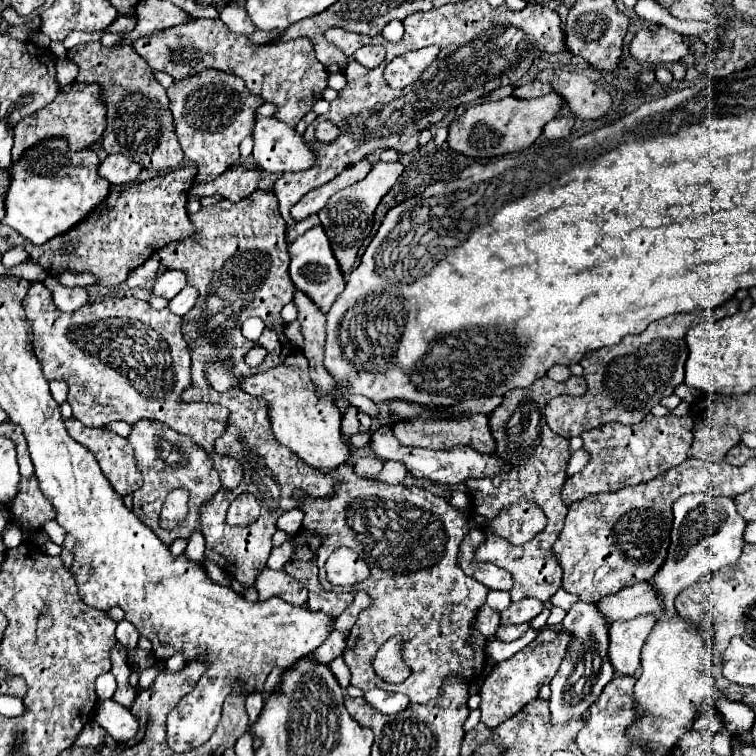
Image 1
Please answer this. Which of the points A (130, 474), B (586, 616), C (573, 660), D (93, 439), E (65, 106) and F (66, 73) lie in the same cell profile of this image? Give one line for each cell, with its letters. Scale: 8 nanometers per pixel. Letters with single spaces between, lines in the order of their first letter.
A D
B C
E
F

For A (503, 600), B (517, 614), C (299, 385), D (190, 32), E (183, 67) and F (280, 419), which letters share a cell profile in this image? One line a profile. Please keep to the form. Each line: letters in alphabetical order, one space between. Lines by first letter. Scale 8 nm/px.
A
B
C F
D E

